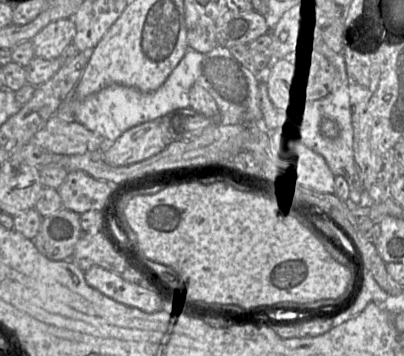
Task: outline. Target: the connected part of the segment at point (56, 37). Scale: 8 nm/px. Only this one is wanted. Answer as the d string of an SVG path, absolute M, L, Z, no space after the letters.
M72 18L53 21L31 40L36 57L56 59L72 44L76 28Z

